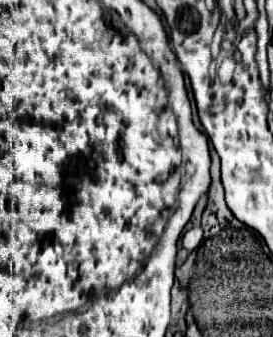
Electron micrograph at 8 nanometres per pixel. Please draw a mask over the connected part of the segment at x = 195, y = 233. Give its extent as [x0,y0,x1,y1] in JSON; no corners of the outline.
[183,227,204,253]

